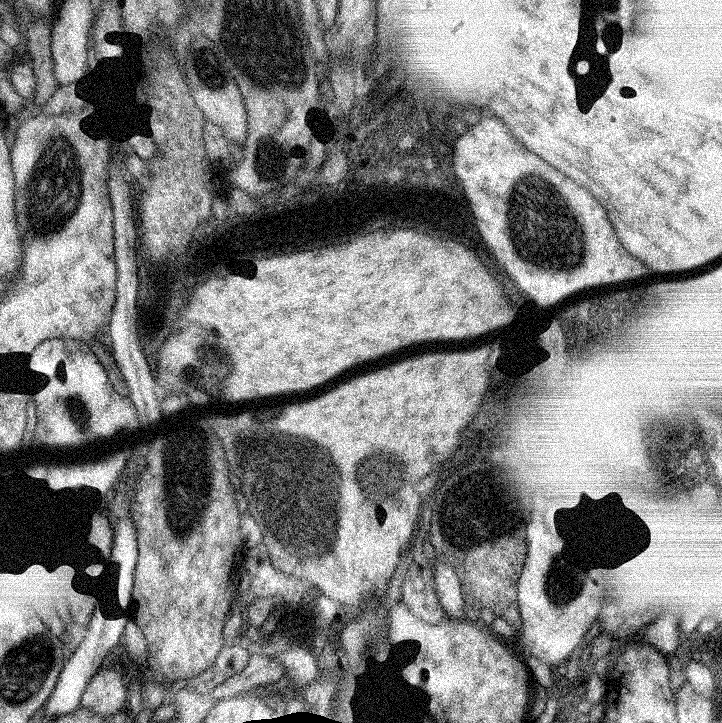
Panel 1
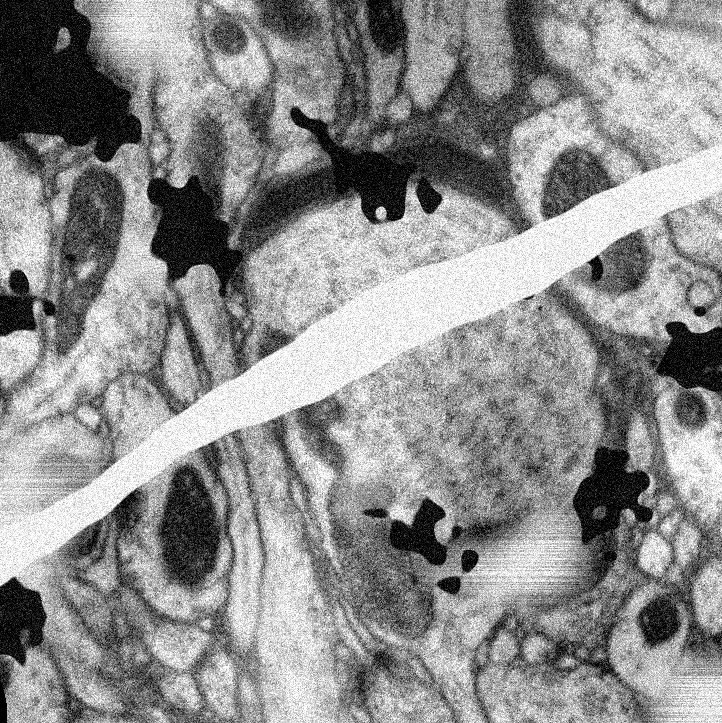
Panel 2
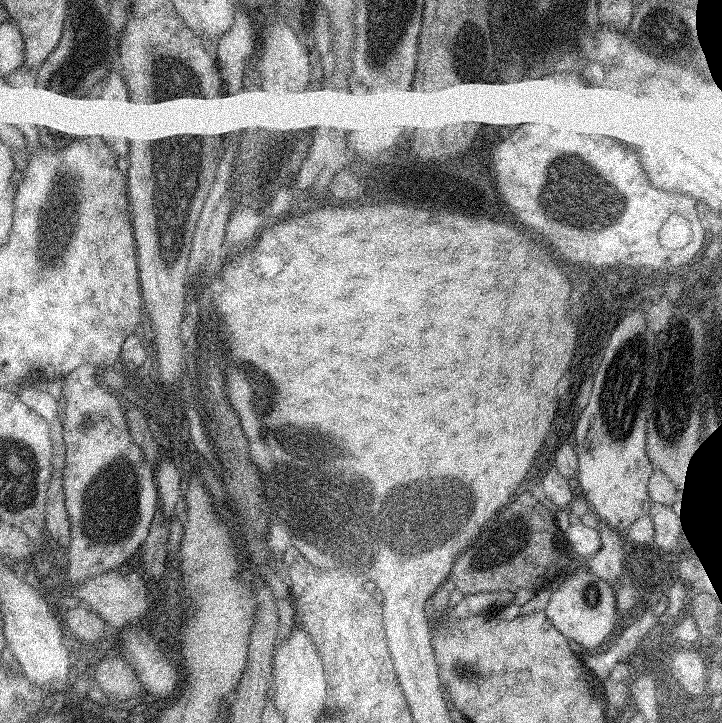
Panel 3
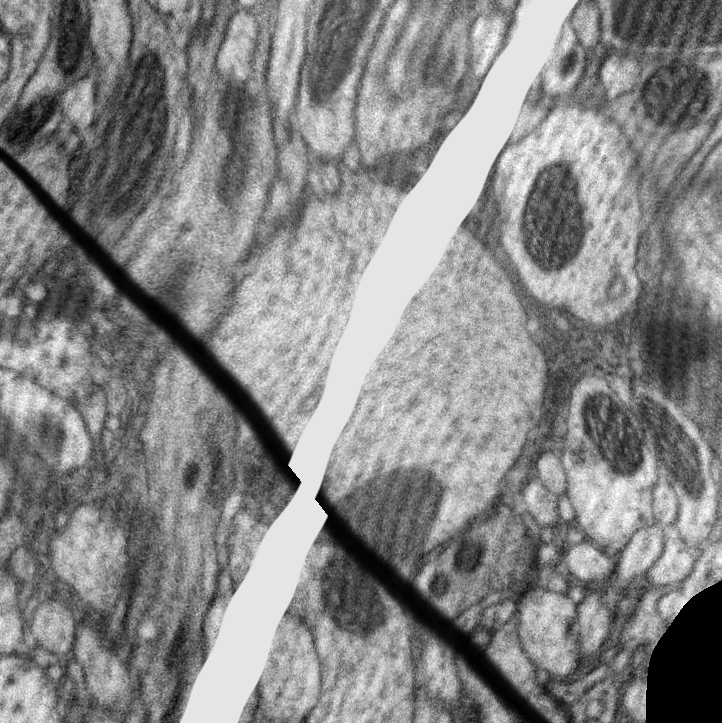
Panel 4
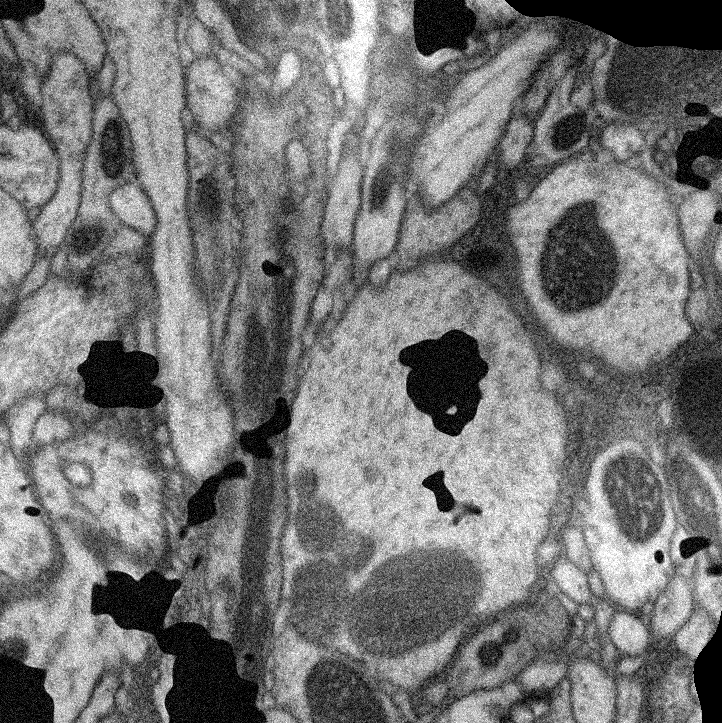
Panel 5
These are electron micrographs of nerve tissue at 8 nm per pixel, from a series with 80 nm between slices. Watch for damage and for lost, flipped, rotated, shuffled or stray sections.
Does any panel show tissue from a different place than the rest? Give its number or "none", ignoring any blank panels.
none

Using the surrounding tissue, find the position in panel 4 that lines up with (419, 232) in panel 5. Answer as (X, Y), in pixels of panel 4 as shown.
(371, 150)

